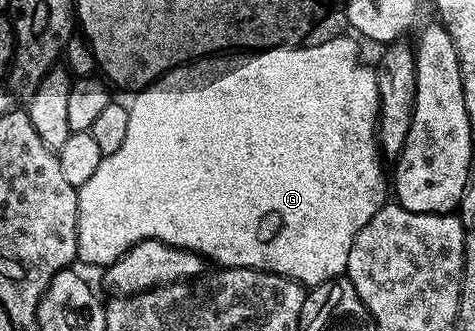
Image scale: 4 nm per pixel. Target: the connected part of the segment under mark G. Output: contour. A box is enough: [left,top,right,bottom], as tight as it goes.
[78,35,388,289]

